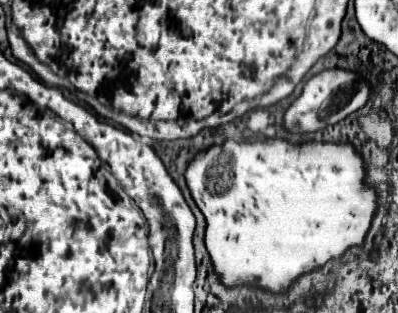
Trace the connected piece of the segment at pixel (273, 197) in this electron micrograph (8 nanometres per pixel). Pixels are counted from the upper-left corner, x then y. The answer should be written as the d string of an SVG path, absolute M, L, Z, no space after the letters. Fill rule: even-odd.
M227 140L223 146L213 146L207 152L197 154L197 158L191 162L191 166L185 172L187 178L187 186L193 194L193 200L197 202L199 210L203 212L205 220L207 220L207 230L205 230L205 244L207 248L211 248L213 252L219 252L225 258L211 258L215 272L221 276L221 282L225 286L239 286L239 284L253 284L253 286L261 286L267 288L271 292L283 292L299 274L309 272L315 268L313 262L327 262L331 258L339 258L349 246L353 244L361 244L371 218L375 214L377 208L377 196L373 192L373 188L363 184L365 178L365 168L363 168L363 158L353 150L351 144L317 144L317 142L309 142L309 144L301 144L301 146L293 146L291 142L281 142L281 140L267 140L267 142L233 142Z

